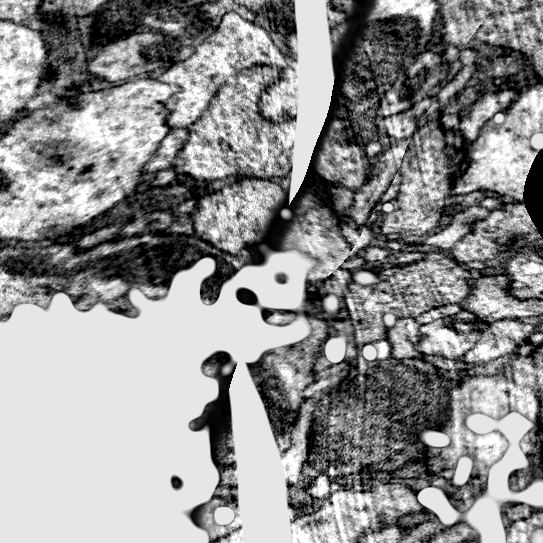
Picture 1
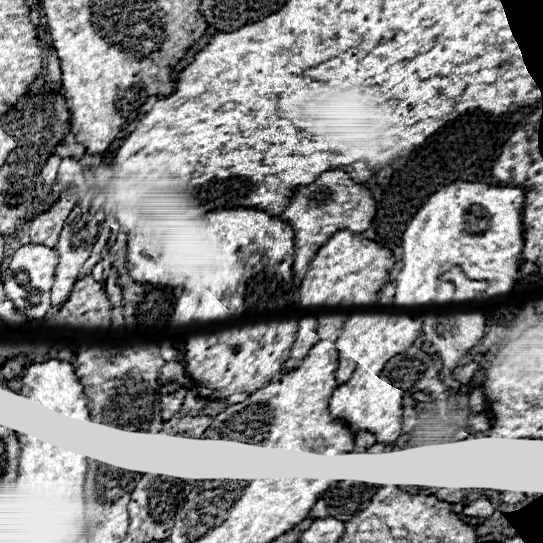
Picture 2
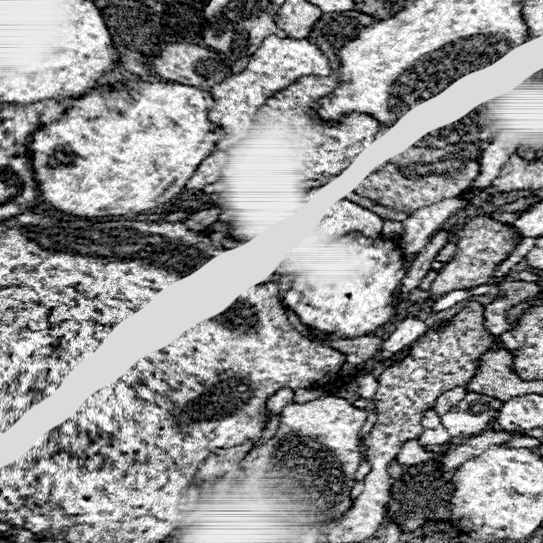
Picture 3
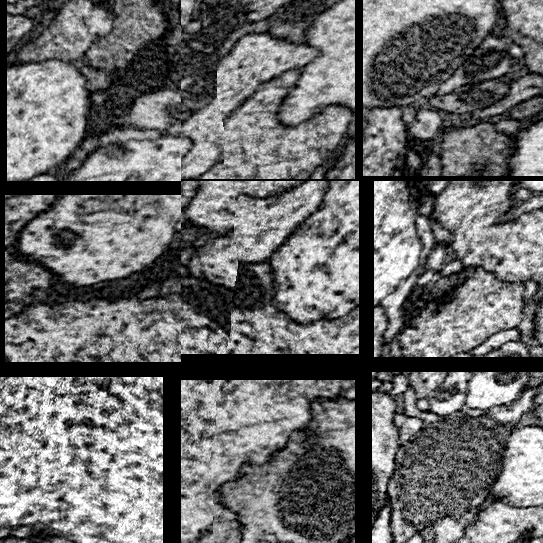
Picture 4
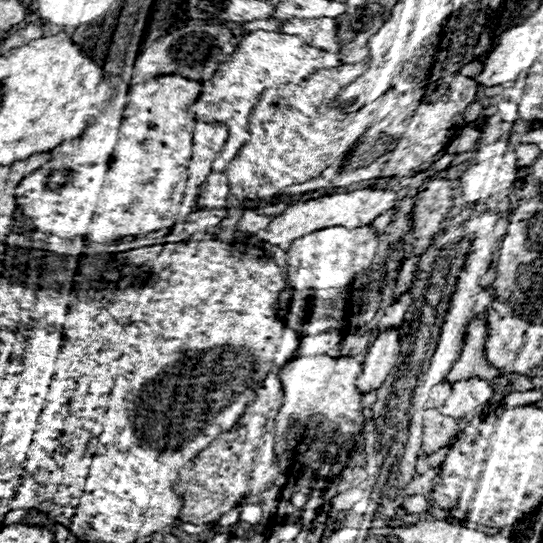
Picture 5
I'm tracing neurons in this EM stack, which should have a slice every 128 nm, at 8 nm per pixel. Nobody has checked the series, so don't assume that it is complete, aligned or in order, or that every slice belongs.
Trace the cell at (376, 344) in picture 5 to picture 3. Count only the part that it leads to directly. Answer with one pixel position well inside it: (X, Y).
(409, 330)

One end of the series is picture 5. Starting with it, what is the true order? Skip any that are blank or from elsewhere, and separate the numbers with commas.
5, 3, 1, 4, 2

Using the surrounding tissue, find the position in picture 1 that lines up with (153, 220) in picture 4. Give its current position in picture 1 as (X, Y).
(101, 169)

